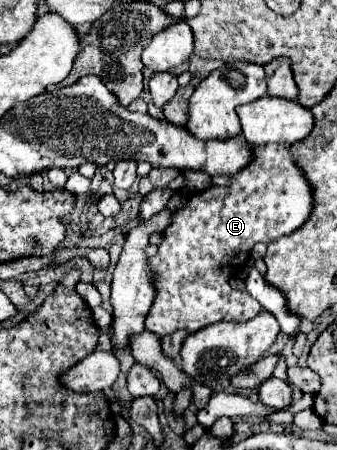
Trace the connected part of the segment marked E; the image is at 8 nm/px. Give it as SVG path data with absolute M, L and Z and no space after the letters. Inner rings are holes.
M251 145L253 159L237 175L231 177L227 187L211 185L205 191L193 193L185 203L185 209L173 213L171 225L163 231L163 241L153 259L149 259L151 281L155 285L155 301L145 317L145 327L157 337L171 335L175 331L195 333L213 323L237 321L245 323L261 313L261 305L249 295L239 293L229 285L231 275L239 275L249 261L249 253L257 243L273 243L301 229L313 213L313 193L309 179L301 173L293 161L287 145Z

